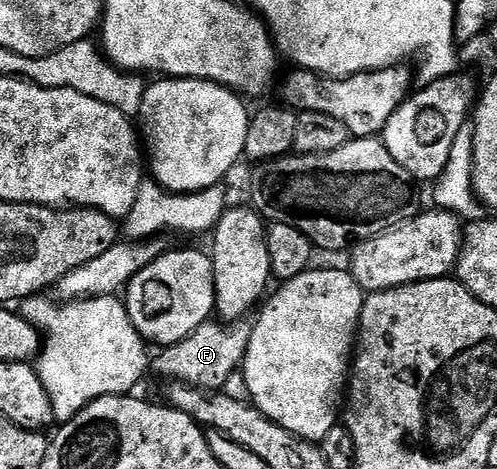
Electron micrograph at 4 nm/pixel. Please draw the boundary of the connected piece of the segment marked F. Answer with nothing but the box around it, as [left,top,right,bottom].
[152,320,253,391]

